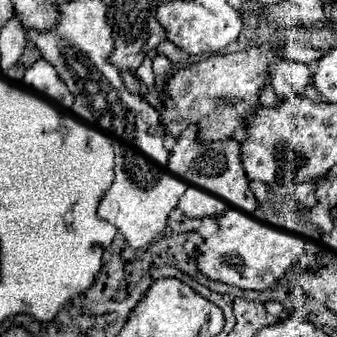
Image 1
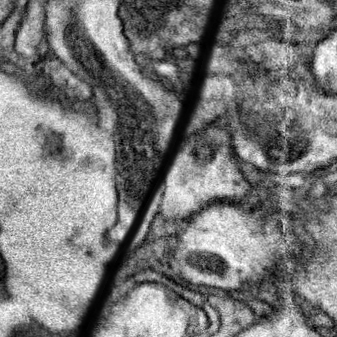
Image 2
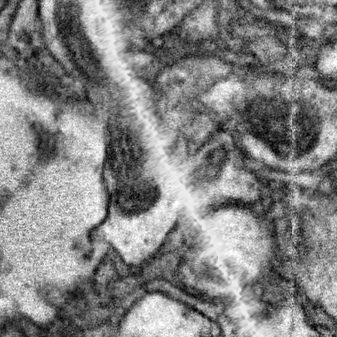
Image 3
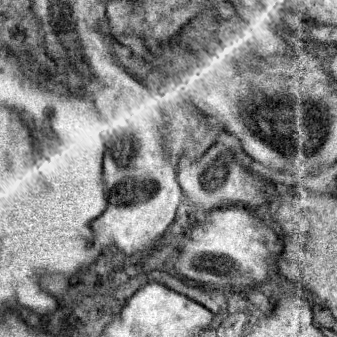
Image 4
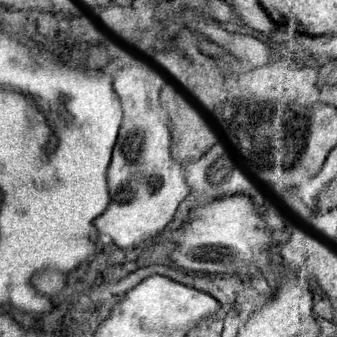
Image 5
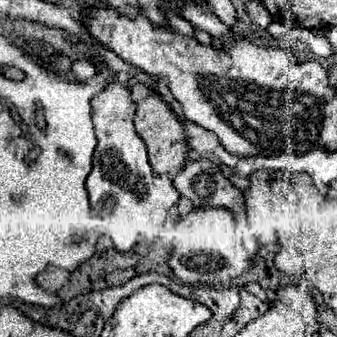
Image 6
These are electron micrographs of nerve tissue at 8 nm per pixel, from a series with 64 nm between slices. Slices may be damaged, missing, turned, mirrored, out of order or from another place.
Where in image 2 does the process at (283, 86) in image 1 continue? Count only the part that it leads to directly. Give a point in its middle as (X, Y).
(272, 52)

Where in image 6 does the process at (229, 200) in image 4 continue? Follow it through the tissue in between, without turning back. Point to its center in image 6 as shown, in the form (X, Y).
(202, 182)

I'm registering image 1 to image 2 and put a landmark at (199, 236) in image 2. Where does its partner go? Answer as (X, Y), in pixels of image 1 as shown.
(222, 233)

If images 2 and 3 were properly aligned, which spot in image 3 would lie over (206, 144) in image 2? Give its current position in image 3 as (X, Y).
(219, 146)

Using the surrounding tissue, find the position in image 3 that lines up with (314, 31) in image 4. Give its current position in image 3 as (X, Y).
(307, 28)

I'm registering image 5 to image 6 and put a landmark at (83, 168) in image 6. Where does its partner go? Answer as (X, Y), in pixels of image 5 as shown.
(103, 157)

